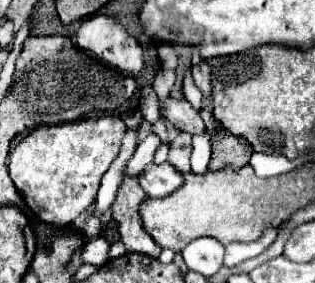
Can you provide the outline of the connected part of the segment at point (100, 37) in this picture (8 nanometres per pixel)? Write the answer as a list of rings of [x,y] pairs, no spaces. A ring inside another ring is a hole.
[[[91,16],[85,20],[77,32],[77,46],[129,76],[137,76],[143,68],[141,44],[109,16]]]

